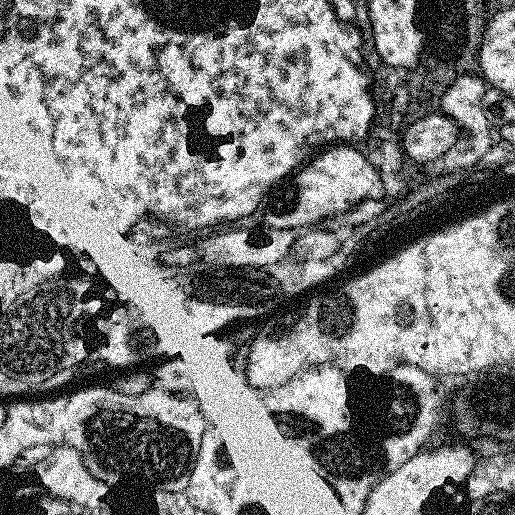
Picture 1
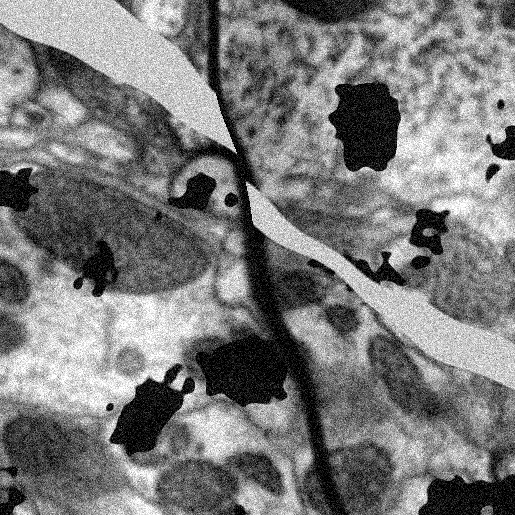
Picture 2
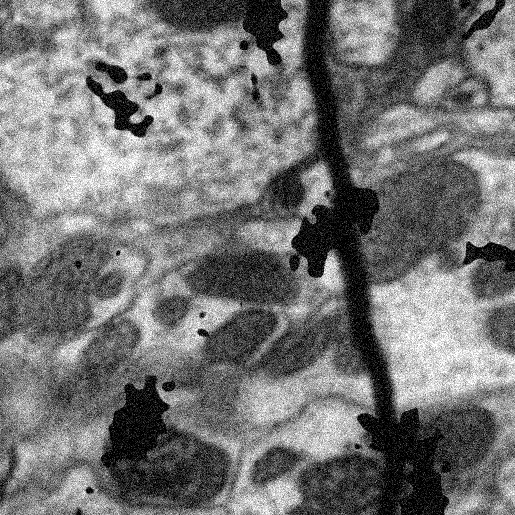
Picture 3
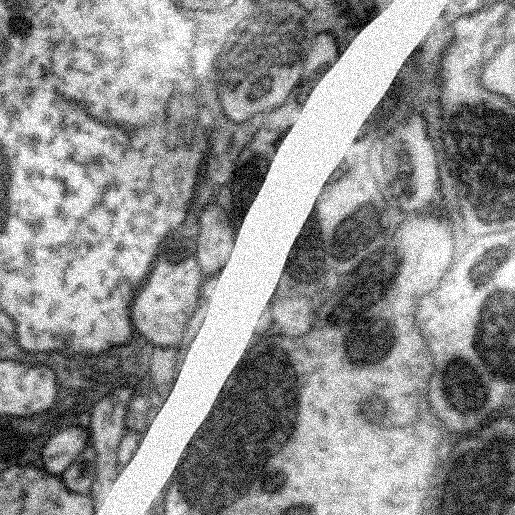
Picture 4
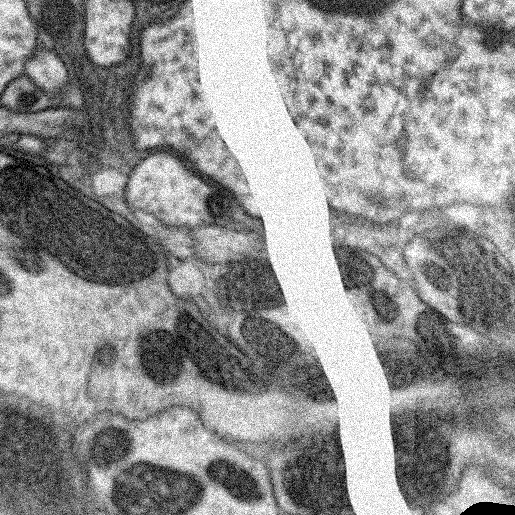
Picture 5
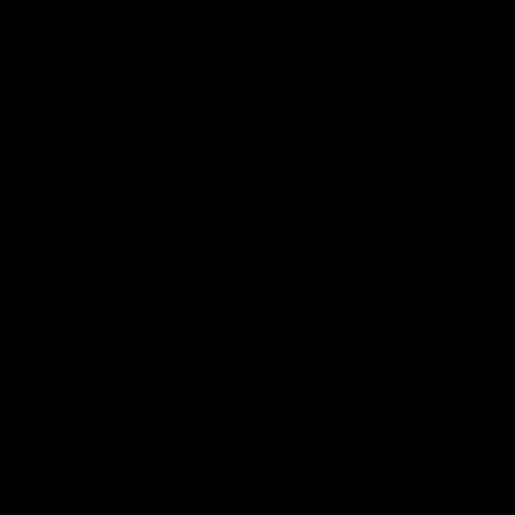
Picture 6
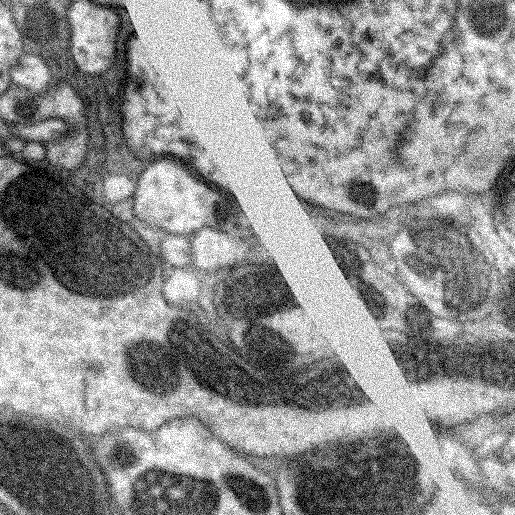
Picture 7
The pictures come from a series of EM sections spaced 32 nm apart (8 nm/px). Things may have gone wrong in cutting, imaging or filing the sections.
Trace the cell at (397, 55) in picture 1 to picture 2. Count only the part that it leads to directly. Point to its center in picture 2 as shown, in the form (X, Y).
(161, 2)

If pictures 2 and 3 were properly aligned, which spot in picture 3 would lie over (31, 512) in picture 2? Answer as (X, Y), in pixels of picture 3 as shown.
(462, 502)

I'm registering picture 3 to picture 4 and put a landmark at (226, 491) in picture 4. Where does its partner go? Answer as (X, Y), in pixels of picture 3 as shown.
(456, 210)

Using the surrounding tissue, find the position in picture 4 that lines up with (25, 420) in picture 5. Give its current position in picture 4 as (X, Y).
(449, 485)

